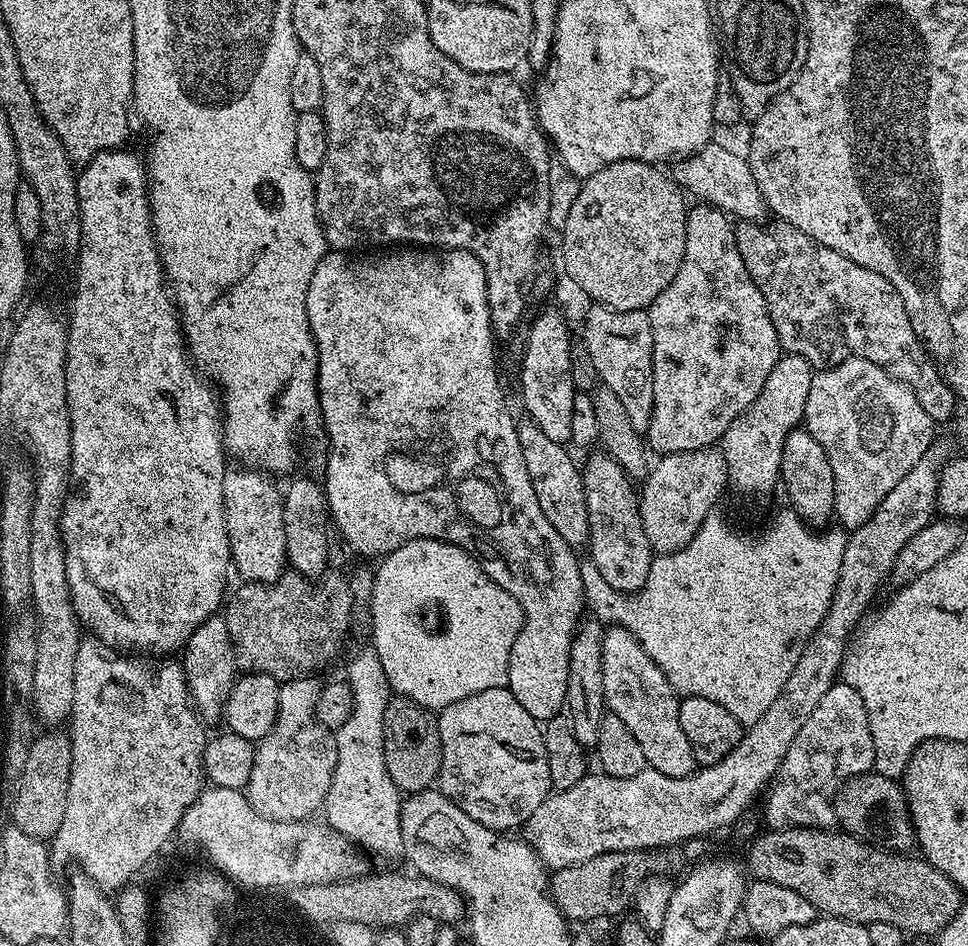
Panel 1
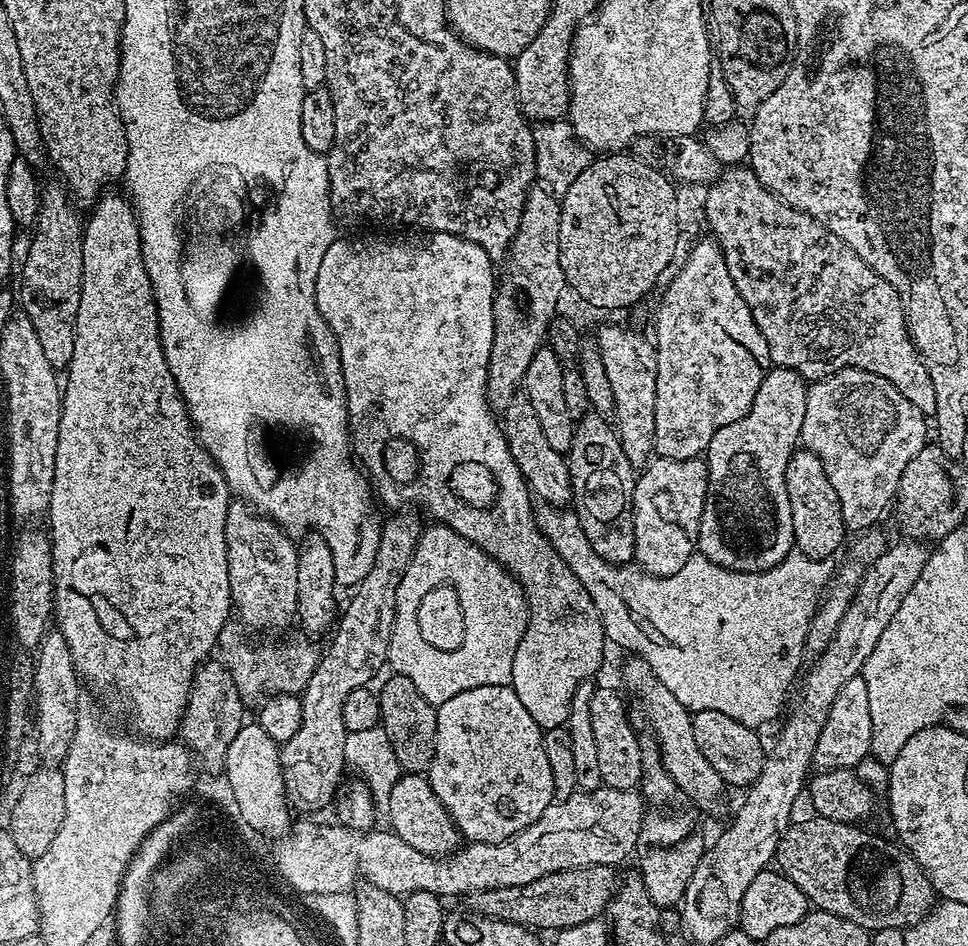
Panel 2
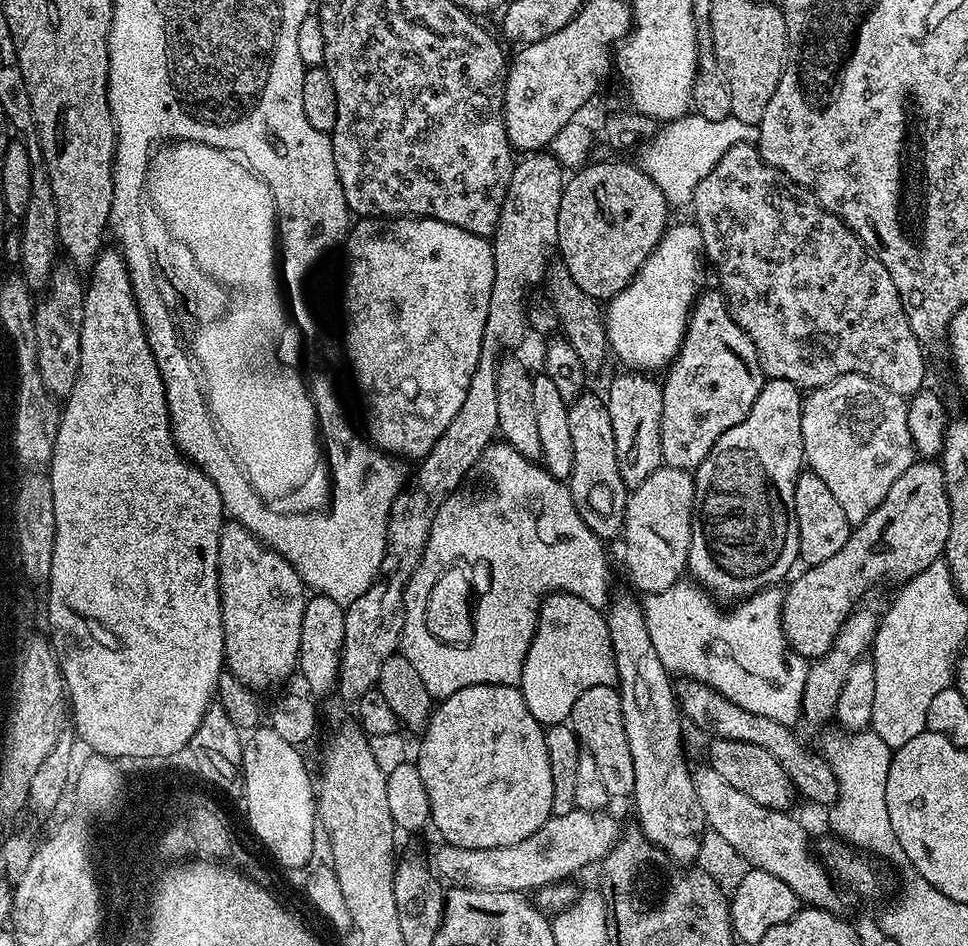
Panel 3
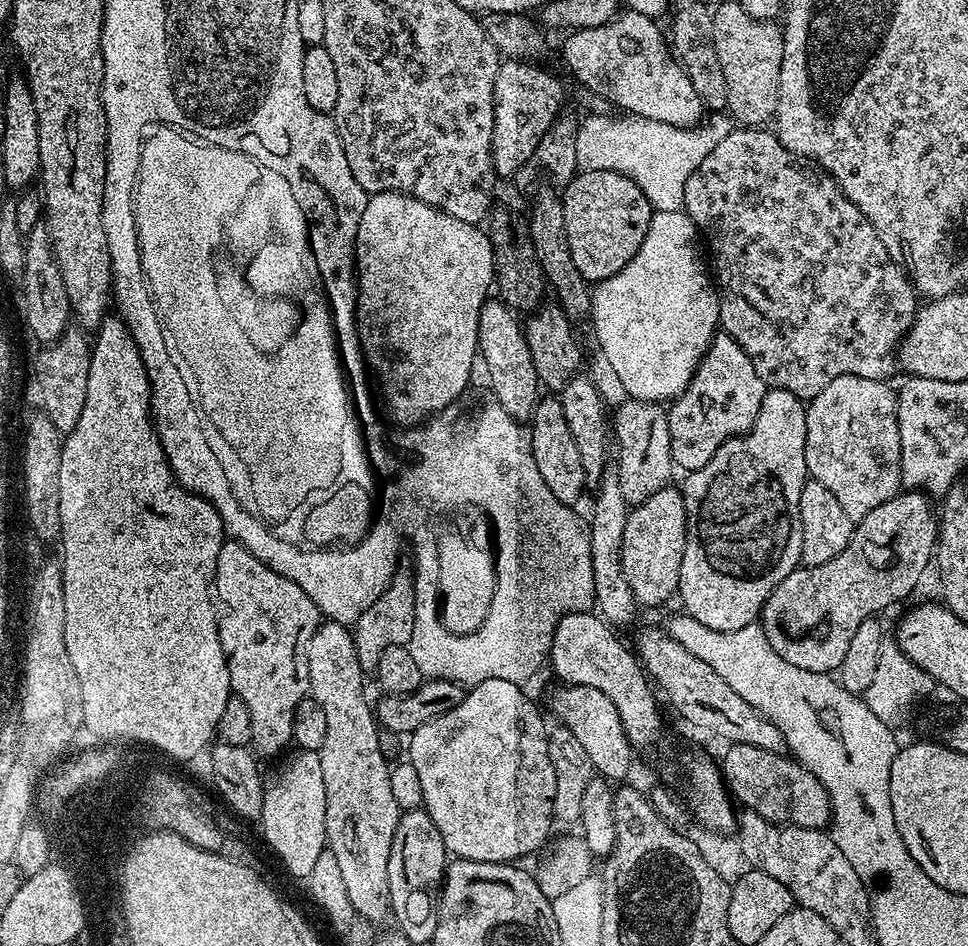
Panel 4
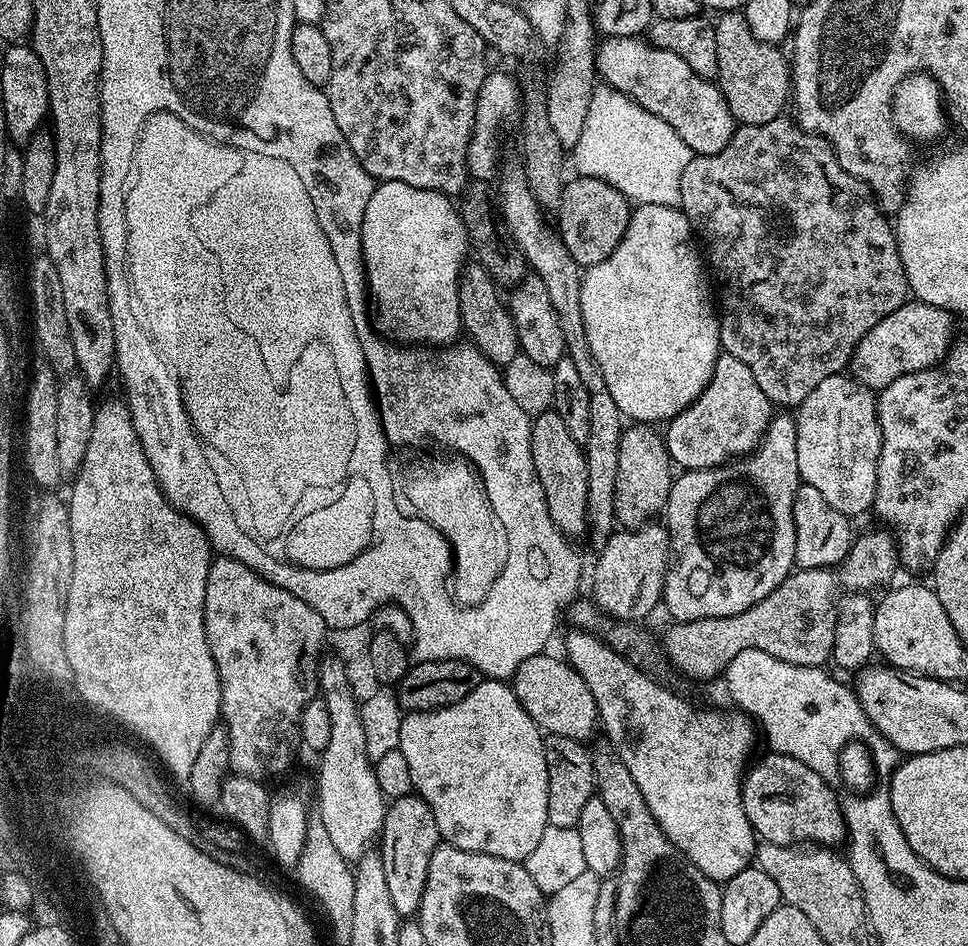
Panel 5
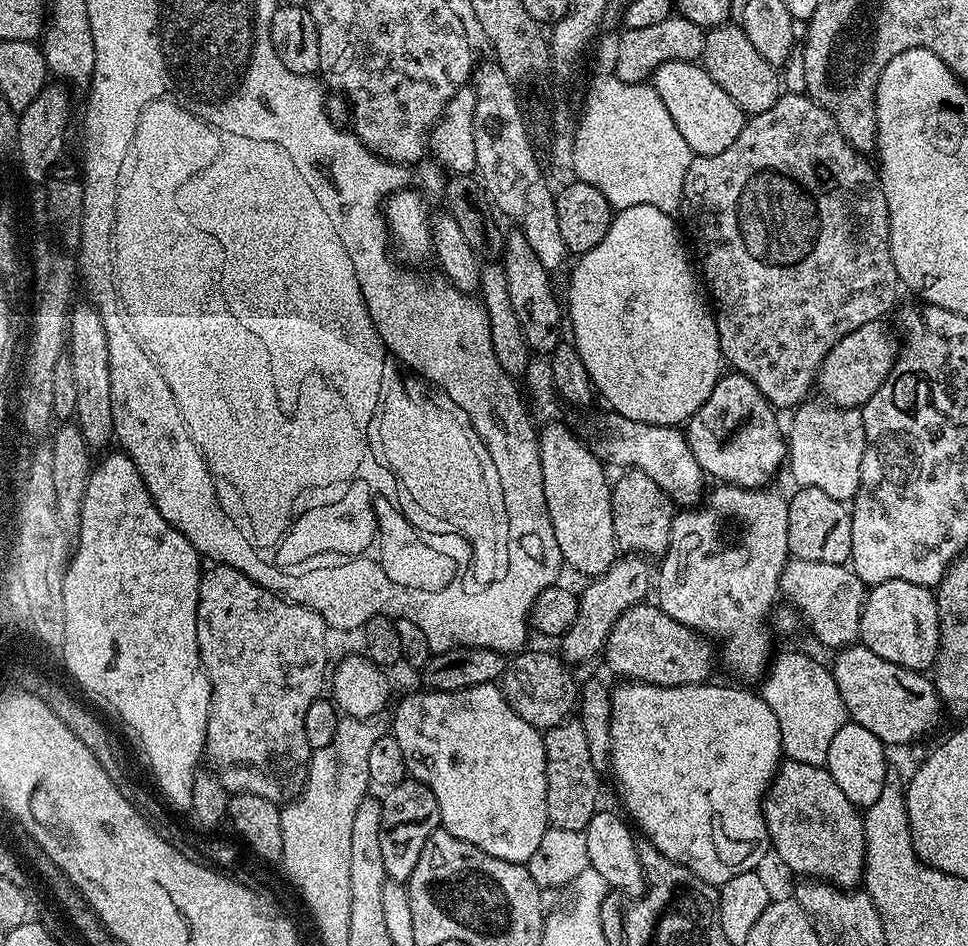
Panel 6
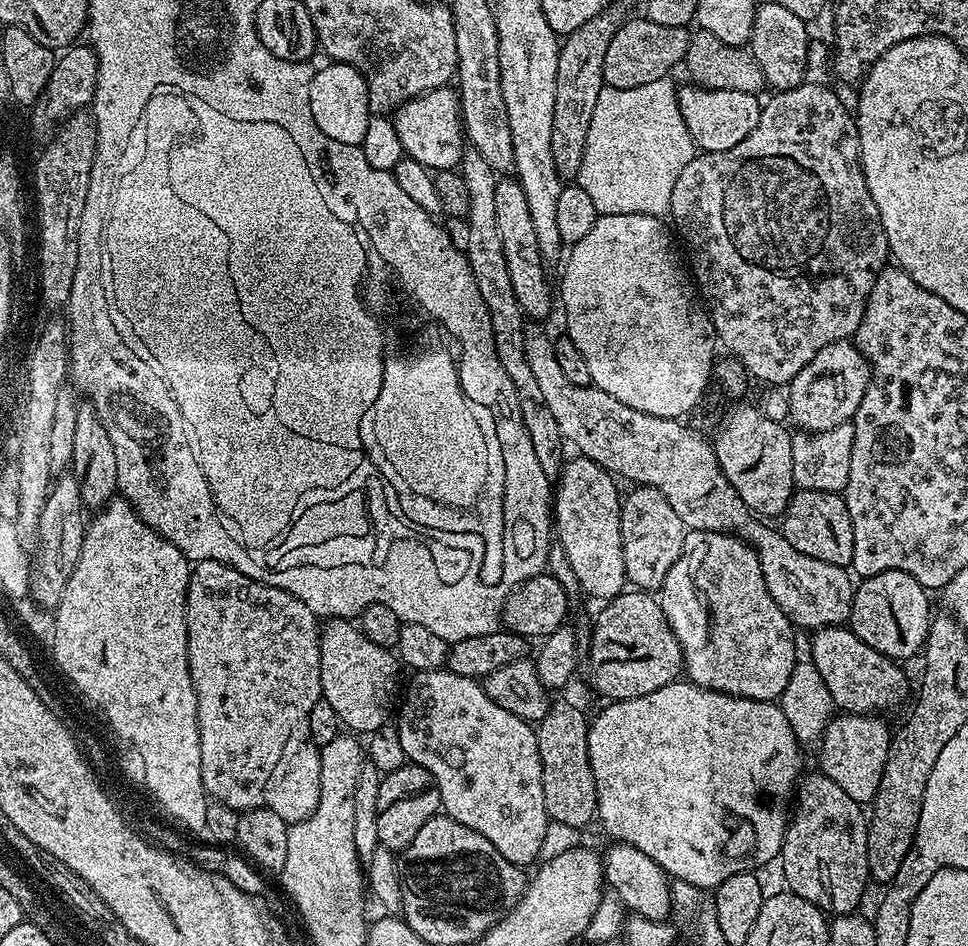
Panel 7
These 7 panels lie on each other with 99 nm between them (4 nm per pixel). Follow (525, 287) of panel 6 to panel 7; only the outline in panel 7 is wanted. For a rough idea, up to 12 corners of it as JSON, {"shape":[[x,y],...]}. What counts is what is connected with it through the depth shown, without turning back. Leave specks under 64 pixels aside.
{"shape":[[500,178],[495,213],[507,273],[525,317],[552,312],[554,290],[526,194]]}

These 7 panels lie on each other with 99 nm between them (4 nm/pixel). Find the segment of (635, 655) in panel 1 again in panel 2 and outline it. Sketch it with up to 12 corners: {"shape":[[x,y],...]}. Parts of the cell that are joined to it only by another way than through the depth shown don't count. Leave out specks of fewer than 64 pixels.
{"shape":[[632,658],[628,688],[644,703],[662,766],[704,812],[724,779],[694,738],[692,713]]}

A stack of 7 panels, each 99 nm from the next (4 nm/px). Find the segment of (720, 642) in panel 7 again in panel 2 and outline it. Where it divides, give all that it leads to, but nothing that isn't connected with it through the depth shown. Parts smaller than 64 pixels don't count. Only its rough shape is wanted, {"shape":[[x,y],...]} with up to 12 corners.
{"shape":[[769,368],[706,453],[699,555],[739,572],[793,551],[786,462],[809,381]]}

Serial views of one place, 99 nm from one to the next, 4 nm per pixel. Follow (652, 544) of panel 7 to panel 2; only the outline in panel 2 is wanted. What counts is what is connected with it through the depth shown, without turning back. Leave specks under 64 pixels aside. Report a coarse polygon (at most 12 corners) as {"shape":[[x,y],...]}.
{"shape":[[608,324],[594,336],[633,466],[653,459],[656,346]]}

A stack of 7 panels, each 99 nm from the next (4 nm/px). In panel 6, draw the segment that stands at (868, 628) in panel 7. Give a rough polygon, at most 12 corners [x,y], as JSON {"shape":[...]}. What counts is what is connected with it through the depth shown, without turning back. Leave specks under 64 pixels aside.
{"shape":[[914,582],[867,589],[859,643],[903,668],[931,669],[936,597]]}

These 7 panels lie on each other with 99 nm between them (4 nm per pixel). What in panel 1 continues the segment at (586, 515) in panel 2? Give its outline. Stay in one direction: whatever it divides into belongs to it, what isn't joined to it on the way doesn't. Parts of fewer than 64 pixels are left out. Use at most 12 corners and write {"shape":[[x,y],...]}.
{"shape":[[603,450],[583,461],[590,562],[640,591],[654,553],[633,477]]}

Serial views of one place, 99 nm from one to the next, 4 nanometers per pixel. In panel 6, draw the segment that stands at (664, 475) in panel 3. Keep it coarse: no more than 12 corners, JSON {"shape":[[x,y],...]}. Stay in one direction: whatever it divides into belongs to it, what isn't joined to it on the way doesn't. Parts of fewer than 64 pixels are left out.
{"shape":[[624,554],[579,593],[559,637],[575,666],[599,657],[614,622],[653,587],[649,561]]}

